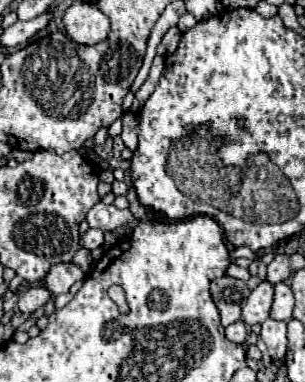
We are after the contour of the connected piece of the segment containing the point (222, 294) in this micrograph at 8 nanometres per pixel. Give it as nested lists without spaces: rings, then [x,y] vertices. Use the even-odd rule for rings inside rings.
[[[224,275],[224,277],[212,281],[210,293],[220,311],[220,319],[222,319],[224,327],[240,321],[240,309],[242,309],[246,297],[250,295],[250,289],[246,287],[244,281]]]

